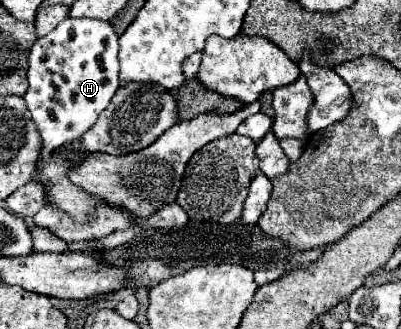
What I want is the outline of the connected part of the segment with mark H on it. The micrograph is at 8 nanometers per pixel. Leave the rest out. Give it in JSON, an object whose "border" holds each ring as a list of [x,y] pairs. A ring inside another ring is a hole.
{"border":[[[67,17],[51,33],[37,39],[29,53],[29,89],[25,105],[43,139],[40,155],[49,159],[57,147],[73,143],[93,127],[119,87],[119,43],[113,25],[95,19]]]}

